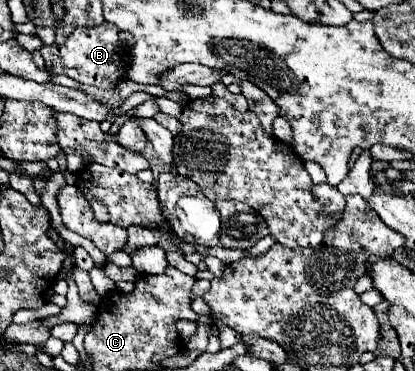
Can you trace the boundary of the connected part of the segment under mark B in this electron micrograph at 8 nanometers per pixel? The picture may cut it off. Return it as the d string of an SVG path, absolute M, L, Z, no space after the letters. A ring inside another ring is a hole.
M103 22L101 26L93 28L75 28L65 44L51 44L39 48L39 54L43 56L47 70L53 74L65 74L81 84L91 84L103 90L111 90L119 80L127 78L127 64L129 64L129 50L119 44L117 38L117 26L109 26L109 22Z

